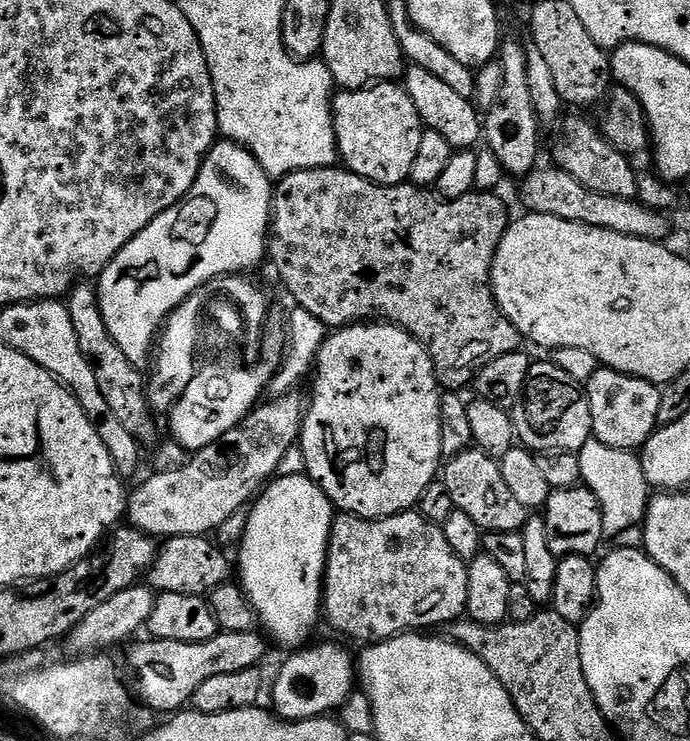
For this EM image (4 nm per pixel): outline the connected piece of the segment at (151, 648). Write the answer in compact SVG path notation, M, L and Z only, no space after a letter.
M217 631L214 638L206 642L174 642L173 640L157 640L144 638L141 644L136 644L128 652L128 664L136 675L135 691L156 712L175 714L191 701L193 694L206 682L206 678L215 678L217 674L238 674L238 670L250 670L263 665L264 655L268 652L269 641L259 631L226 632Z

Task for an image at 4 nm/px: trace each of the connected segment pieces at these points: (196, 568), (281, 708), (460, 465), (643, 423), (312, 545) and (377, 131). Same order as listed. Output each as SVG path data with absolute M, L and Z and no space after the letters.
M170 536L159 545L156 561L146 577L147 583L157 593L173 592L187 596L207 597L215 588L229 583L234 564L228 561L229 554L217 546L208 536Z
M336 644L312 647L304 646L293 651L289 655L292 657L280 668L282 679L300 680L300 692L292 693L290 689L284 688L276 696L275 711L289 722L304 720L307 716L323 716L339 709L358 684L358 668L354 656L346 649L339 648Z
M469 450L451 457L443 465L442 479L453 509L470 514L484 532L519 532L529 518L530 509L514 498L510 486L506 486L506 478L502 478L499 463L487 452Z
M597 367L595 374L586 381L586 395L592 419L592 436L606 446L643 449L658 427L661 389L648 380L627 376L613 368Z
M280 474L255 497L251 508L252 512L247 513L243 539L238 544L238 580L252 603L252 609L256 611L262 628L264 624L263 631L273 641L276 639L278 643L285 644L288 650L296 650L311 641L308 639L311 638L312 631L319 626L320 620L322 624L324 567L328 557L328 539L332 533L334 505L327 494L306 474Z
M376 82L366 88L337 91L332 101L332 117L336 131L336 150L342 157L343 167L366 178L371 184L394 186L408 180L410 168L414 166L414 158L418 155L418 145L422 142L422 134L426 129L404 87L396 82Z

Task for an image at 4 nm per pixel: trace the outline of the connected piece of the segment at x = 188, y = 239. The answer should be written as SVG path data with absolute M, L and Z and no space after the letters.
M221 139L204 157L200 176L188 195L170 210L158 214L154 222L142 229L109 262L98 277L100 309L106 330L110 330L110 338L118 342L126 358L134 362L141 362L147 356L149 359L169 316L182 302L195 296L202 286L225 276L247 273L247 268L256 268L263 260L265 263L270 248L273 191L273 177L266 174L250 149L232 140Z

